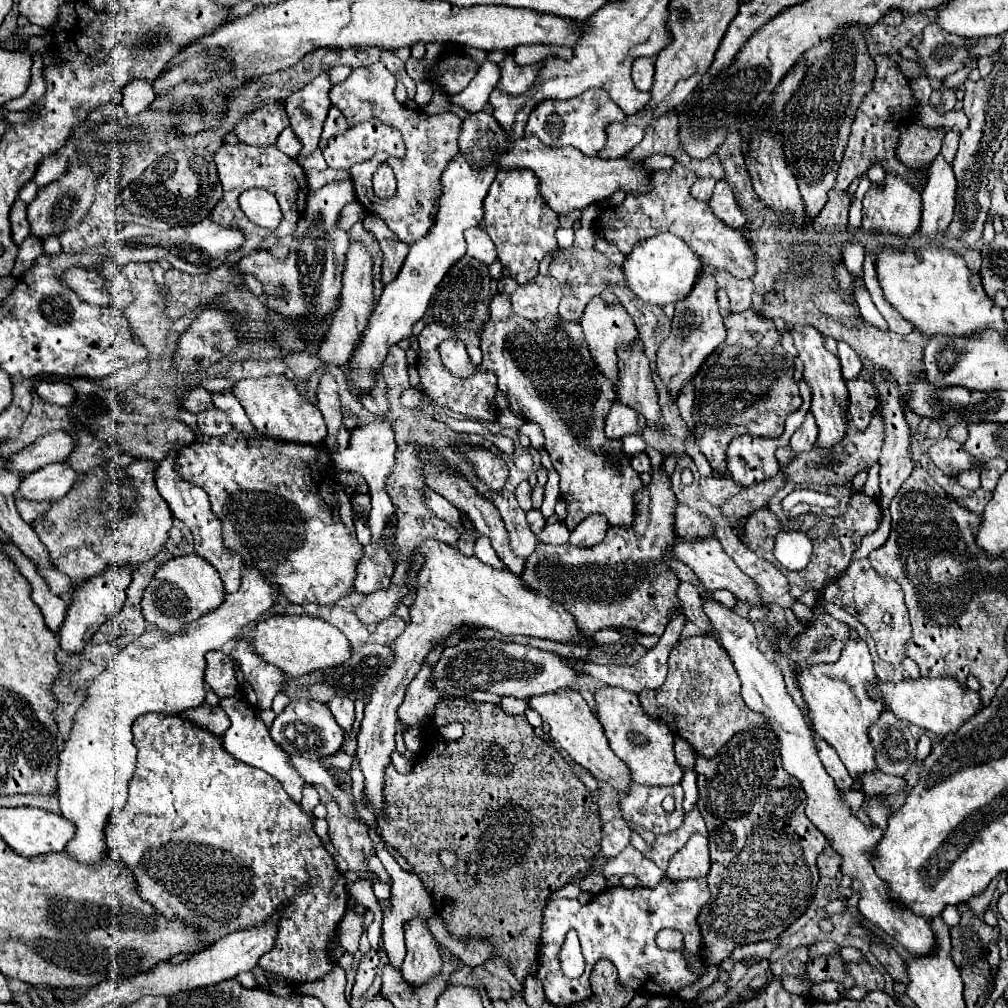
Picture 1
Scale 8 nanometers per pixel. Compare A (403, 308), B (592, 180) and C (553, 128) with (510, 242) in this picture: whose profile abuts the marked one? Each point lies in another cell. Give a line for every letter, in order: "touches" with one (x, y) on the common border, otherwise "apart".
A: touches (485, 196)
B: touches (537, 185)
C: apart

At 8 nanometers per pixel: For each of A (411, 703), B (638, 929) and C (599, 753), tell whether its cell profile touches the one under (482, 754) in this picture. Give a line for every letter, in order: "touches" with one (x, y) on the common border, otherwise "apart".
A: touches (432, 712)
B: touches (540, 929)
C: touches (560, 750)

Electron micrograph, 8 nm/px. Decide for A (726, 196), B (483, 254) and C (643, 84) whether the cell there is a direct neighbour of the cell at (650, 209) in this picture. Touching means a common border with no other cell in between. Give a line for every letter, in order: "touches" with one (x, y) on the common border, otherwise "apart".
A: touches (722, 220)
B: apart
C: apart

